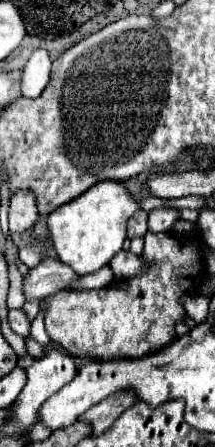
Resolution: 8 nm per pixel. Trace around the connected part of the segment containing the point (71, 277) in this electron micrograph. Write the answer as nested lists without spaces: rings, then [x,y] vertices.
[[[43,258],[25,278],[25,296],[27,300],[45,298],[63,290],[73,290],[81,276],[75,274],[67,264],[57,258]]]

